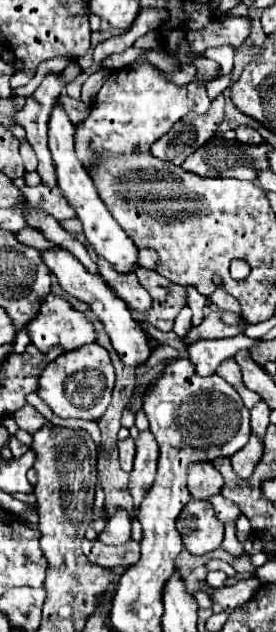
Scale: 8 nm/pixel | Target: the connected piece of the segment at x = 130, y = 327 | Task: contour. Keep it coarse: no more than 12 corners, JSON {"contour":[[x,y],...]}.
{"contour":[[68,250],[42,252],[60,288],[90,304],[120,360],[144,366],[146,334],[124,300]]}

